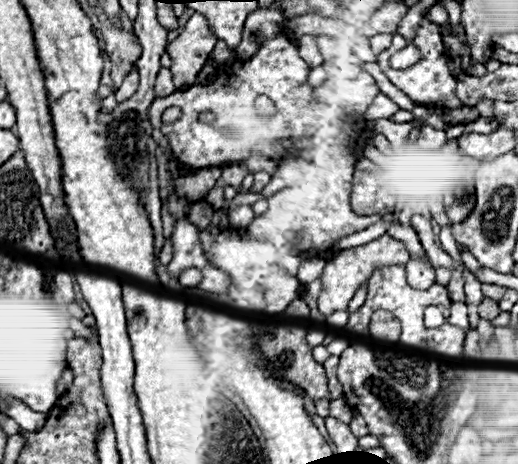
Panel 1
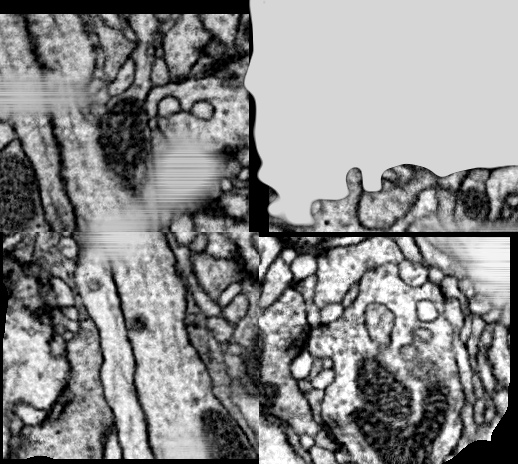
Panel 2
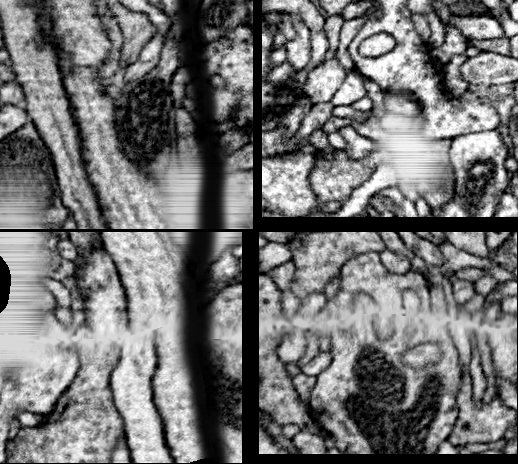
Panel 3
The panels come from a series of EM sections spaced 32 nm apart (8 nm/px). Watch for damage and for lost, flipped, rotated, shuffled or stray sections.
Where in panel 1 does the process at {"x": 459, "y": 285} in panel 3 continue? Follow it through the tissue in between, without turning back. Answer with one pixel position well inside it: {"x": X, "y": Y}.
{"x": 489, "y": 309}

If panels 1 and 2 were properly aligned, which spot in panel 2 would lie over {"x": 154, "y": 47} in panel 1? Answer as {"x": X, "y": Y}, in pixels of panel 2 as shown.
{"x": 150, "y": 40}

